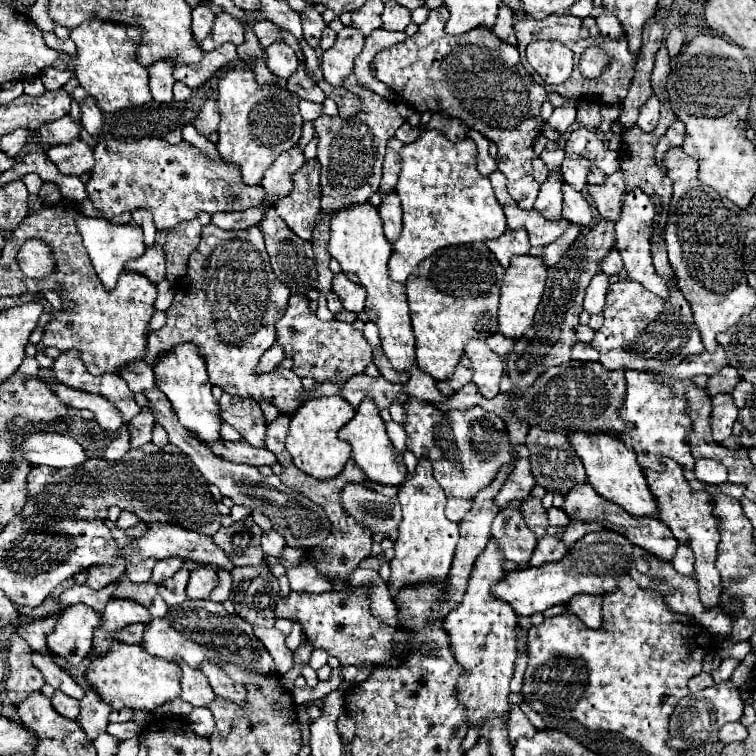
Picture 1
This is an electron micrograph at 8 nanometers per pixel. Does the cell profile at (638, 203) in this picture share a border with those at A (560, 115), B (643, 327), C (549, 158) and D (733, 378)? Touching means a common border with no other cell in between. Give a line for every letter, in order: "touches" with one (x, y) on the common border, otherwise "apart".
A: apart
B: touches (649, 290)
C: apart
D: apart

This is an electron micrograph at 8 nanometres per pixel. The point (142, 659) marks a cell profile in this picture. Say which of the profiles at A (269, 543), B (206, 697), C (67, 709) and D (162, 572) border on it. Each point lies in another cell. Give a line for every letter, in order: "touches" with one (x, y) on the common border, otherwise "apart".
A: apart
B: touches (180, 678)
C: apart
D: apart

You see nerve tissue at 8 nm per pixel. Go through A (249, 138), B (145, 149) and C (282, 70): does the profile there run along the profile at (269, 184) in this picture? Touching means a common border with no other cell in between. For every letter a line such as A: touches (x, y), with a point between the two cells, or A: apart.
A: touches (275, 160)
B: touches (264, 193)
C: apart

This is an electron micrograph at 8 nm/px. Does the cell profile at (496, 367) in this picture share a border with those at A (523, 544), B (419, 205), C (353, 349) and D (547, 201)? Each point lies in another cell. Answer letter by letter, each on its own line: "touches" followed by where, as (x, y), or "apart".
A: apart
B: apart
C: apart
D: apart

